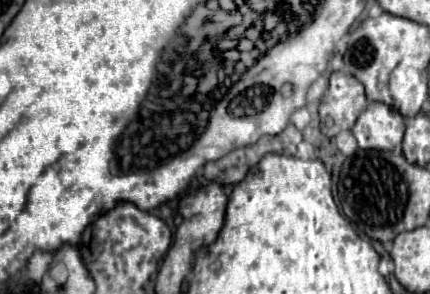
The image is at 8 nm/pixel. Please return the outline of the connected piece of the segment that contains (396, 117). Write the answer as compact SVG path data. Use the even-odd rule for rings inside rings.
M368 103L366 111L364 111L362 115L358 115L354 127L352 127L352 129L345 129L345 131L352 131L352 133L354 133L360 149L392 151L394 147L398 147L398 145L402 143L404 119L402 119L402 115L400 115L394 107L388 107L388 105L384 105L384 103Z

